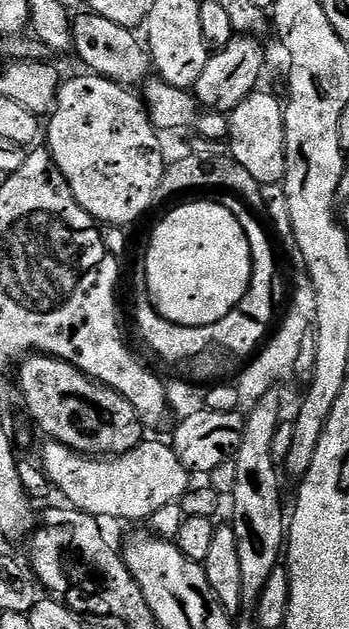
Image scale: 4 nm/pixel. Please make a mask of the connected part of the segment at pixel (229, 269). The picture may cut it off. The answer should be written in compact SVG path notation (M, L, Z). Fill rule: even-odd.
M192 199L174 206L171 213L151 233L145 258L148 271L148 291L156 311L165 319L185 327L205 327L217 323L238 310L251 282L251 248L239 218L230 208L207 199Z

